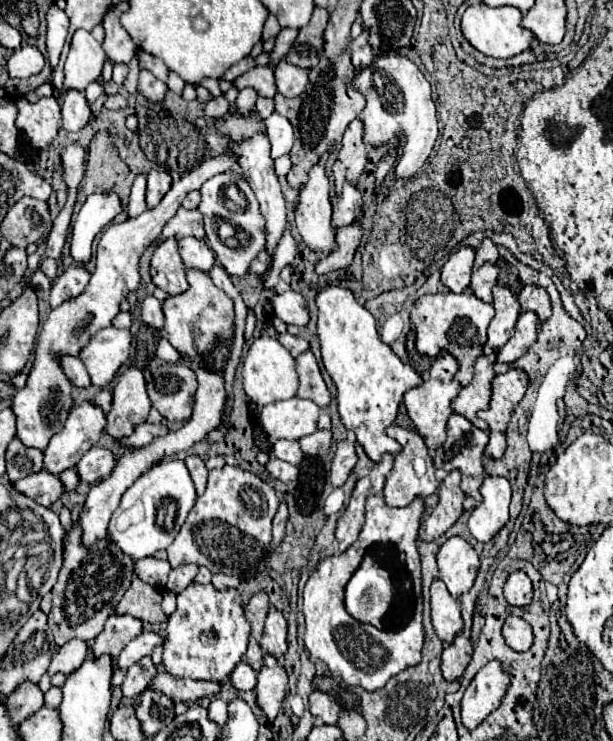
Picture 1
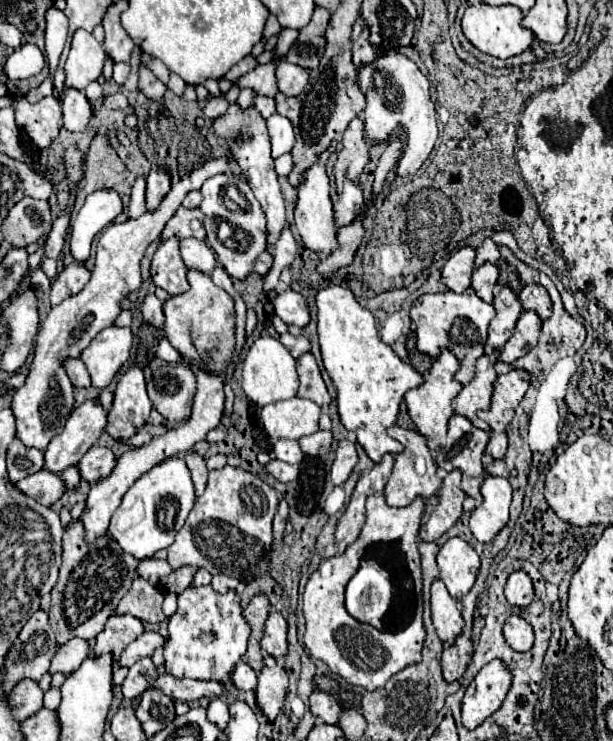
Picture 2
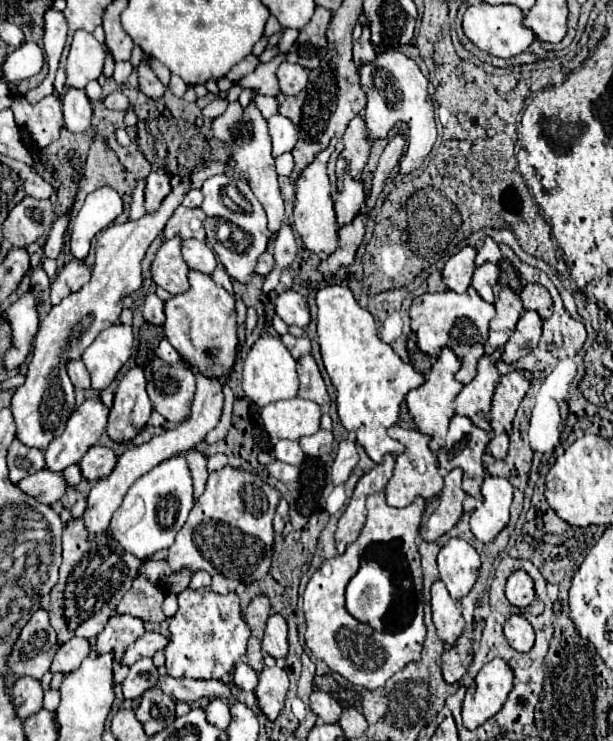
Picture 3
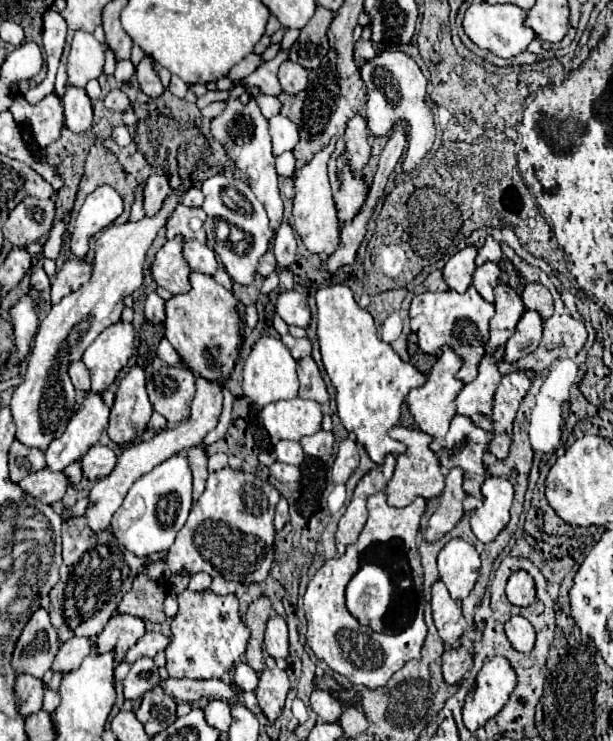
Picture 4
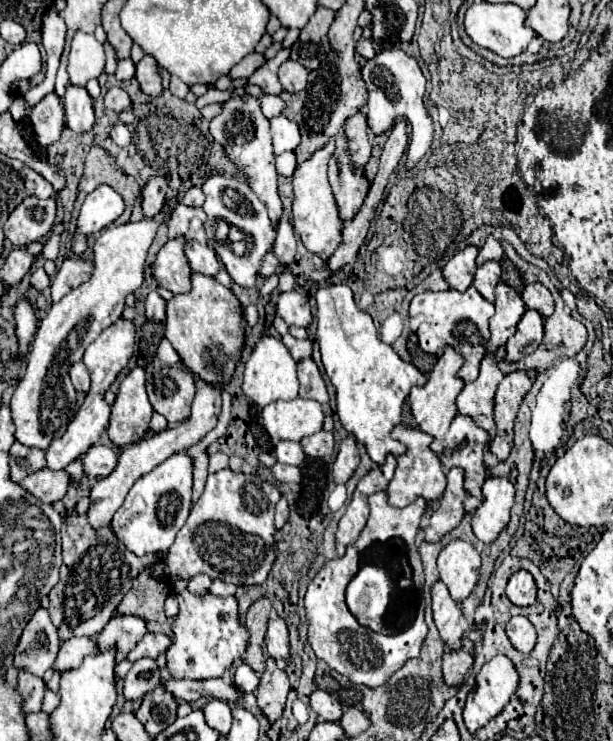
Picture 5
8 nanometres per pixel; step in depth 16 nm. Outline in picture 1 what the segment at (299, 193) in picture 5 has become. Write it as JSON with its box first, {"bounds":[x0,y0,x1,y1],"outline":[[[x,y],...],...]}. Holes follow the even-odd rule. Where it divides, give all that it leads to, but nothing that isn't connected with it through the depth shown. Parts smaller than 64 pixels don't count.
{"bounds":[296,156,336,256],"outline":[[[328,156],[320,158],[320,164],[316,164],[308,172],[308,184],[300,190],[300,204],[296,208],[296,226],[304,240],[304,244],[314,250],[320,256],[328,256],[336,248],[336,228],[332,228],[332,206],[328,198],[328,176],[324,172],[324,162]]]}

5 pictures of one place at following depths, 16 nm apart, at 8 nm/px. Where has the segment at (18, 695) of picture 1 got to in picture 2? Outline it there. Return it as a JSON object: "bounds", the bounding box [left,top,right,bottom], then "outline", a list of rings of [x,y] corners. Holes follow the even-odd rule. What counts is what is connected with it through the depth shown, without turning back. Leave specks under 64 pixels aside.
{"bounds":[8,680,42,722],"outline":[[[22,680],[10,694],[8,700],[12,708],[12,716],[16,722],[26,720],[28,716],[36,714],[42,708],[42,690],[32,680]]]}

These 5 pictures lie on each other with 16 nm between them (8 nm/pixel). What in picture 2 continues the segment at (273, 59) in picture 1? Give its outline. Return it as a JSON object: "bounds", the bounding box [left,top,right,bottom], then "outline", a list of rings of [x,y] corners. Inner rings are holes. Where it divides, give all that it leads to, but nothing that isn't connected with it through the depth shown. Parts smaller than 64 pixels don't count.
{"bounds":[274,28,298,60],"outline":[[[282,28],[282,32],[278,34],[278,42],[276,42],[276,48],[274,48],[274,60],[282,58],[288,54],[290,46],[294,44],[294,40],[298,38],[298,30],[292,30],[292,28]]]}

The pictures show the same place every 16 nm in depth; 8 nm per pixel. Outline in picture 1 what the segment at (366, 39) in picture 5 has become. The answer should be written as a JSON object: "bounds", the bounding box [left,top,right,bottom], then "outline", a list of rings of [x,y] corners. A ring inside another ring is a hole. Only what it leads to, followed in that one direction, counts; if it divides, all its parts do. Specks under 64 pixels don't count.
{"bounds":[348,32,376,74],"outline":[[[362,32],[356,40],[352,40],[352,42],[350,42],[350,48],[348,48],[356,74],[360,74],[360,70],[368,68],[368,66],[374,62],[374,58],[376,58],[376,56],[374,56],[374,52],[372,52],[372,48],[368,46],[366,38],[368,38],[368,34],[366,34],[366,32]]]}

